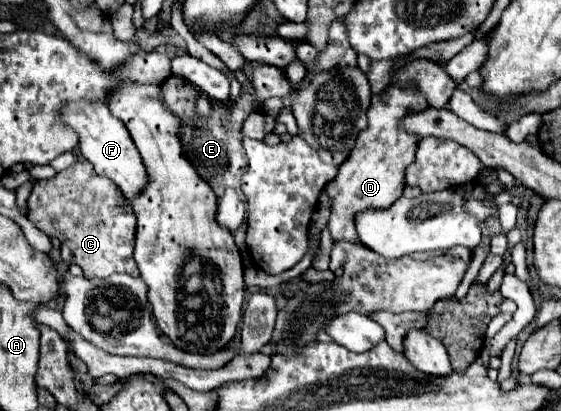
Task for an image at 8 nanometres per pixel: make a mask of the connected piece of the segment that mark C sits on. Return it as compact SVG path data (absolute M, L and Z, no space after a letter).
M77 160L49 180L39 180L27 200L29 220L47 236L61 240L61 256L69 264L83 268L87 278L107 278L115 272L139 276L133 260L137 218L131 202L109 180L95 174L87 160Z

